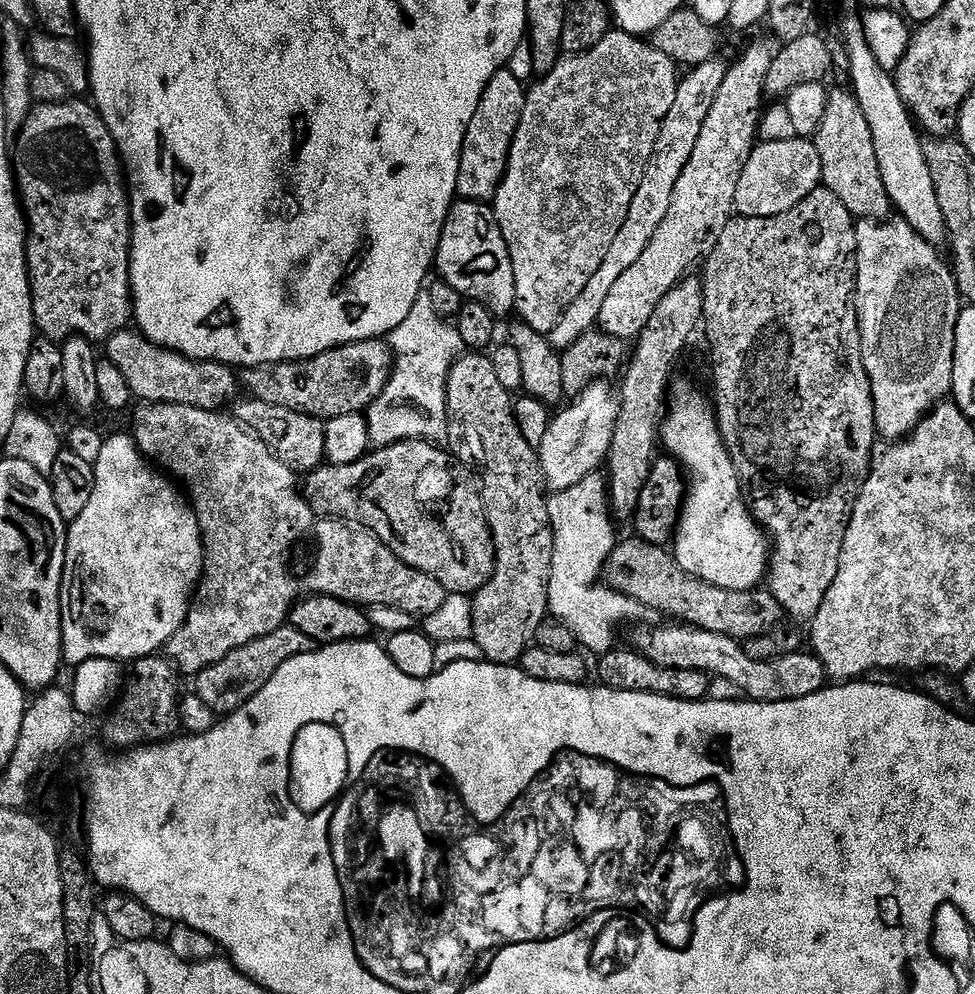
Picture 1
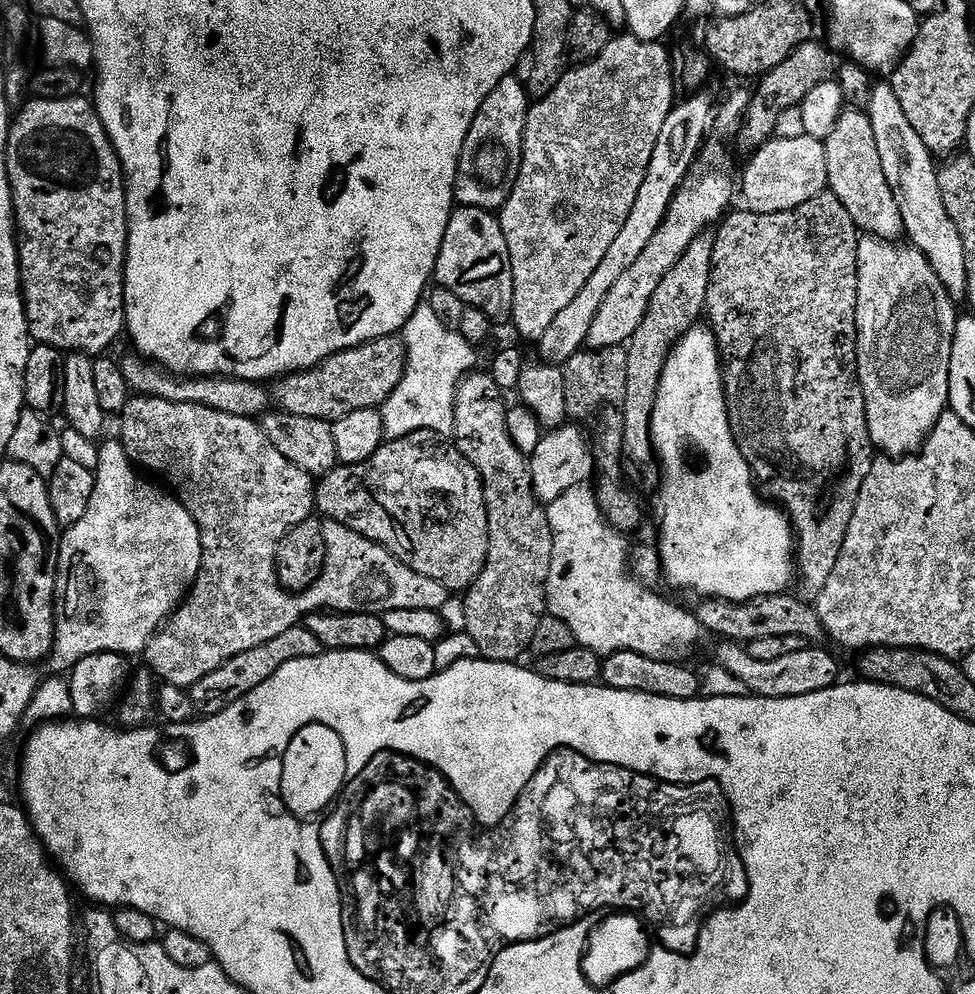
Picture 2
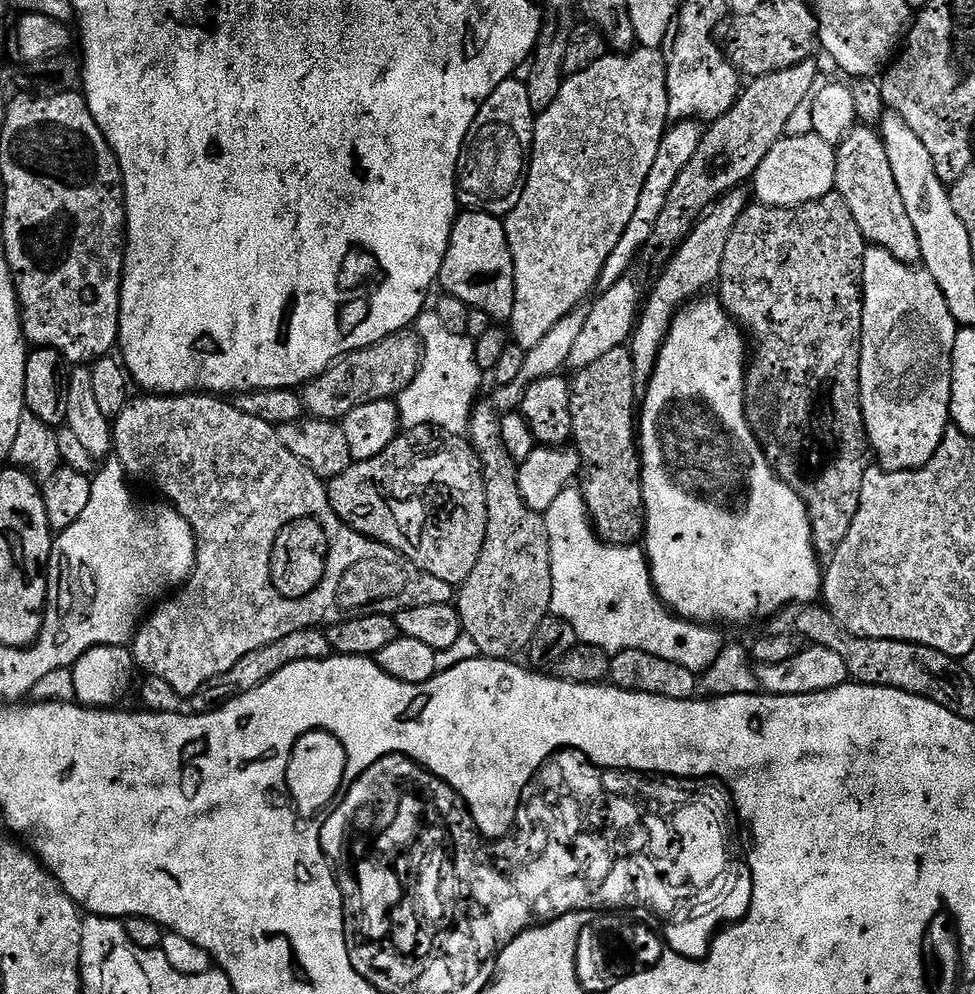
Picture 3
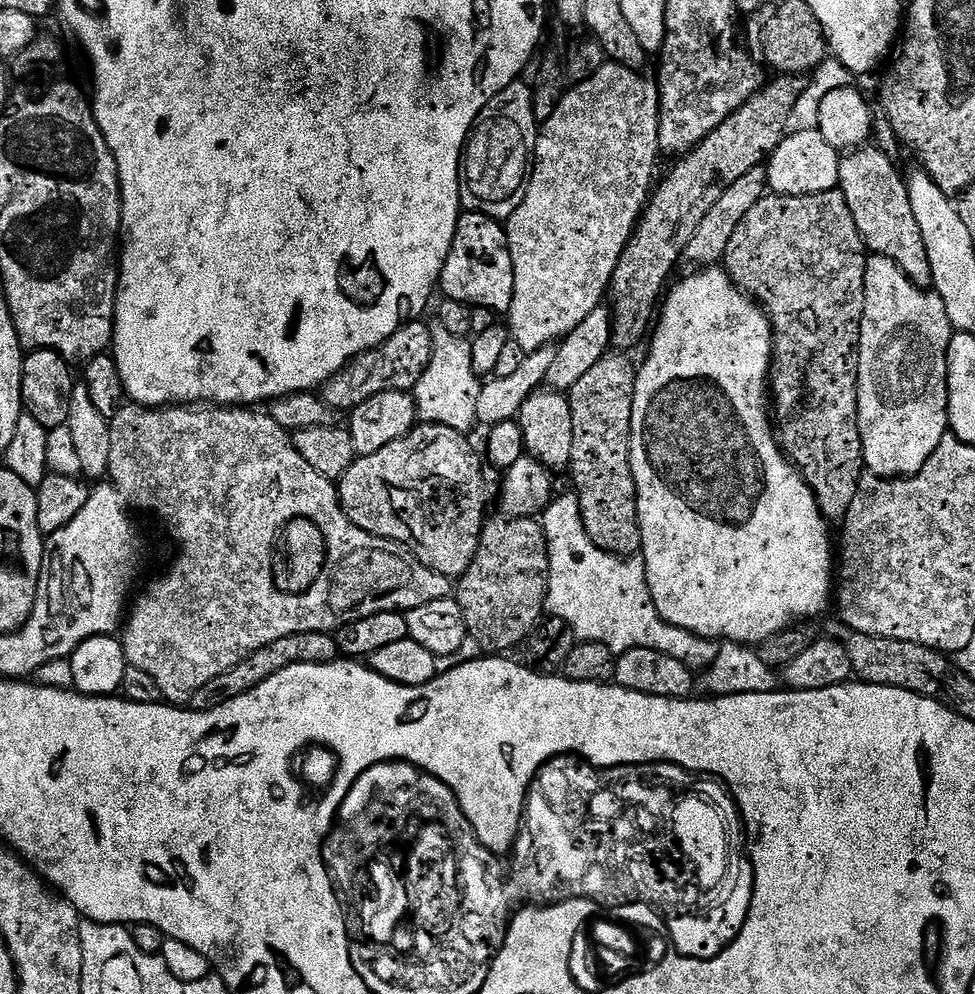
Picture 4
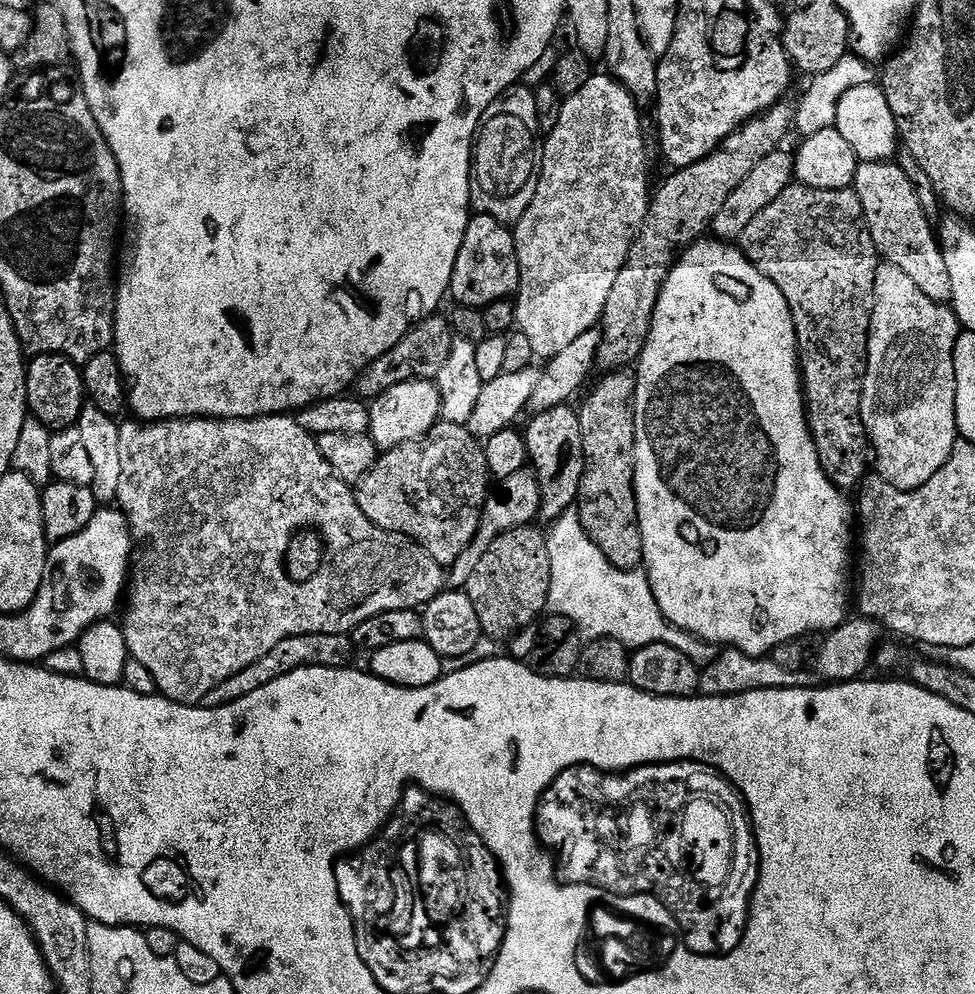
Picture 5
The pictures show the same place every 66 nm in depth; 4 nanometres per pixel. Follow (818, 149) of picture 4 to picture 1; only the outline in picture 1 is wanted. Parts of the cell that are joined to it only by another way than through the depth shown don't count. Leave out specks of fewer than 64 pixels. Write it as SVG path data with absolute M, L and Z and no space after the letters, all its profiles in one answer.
M811 139L757 143L742 170L742 178L738 178L735 211L750 218L780 215L798 206L815 188L821 187L823 178L820 155Z

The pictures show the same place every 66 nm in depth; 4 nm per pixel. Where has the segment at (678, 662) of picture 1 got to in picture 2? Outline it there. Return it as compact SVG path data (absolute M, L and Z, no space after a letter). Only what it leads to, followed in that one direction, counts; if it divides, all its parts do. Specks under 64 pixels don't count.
M735 642L721 643L716 656L719 667L728 668L734 678L742 678L746 682L749 693L766 698L794 698L802 694L814 694L818 690L832 688L841 679L840 664L824 648L806 646L798 650L798 654L786 654L786 658L778 658L775 662L758 662L750 658L747 647Z

